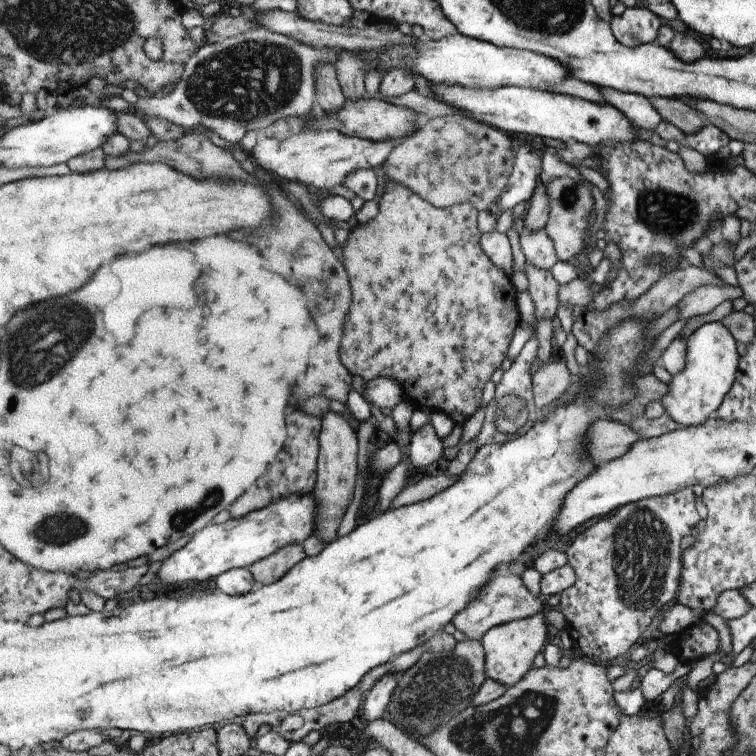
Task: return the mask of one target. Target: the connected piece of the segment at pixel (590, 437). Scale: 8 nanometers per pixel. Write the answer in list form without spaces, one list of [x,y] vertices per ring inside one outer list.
[[[601,418],[587,430],[587,450],[595,466],[623,458],[625,452],[639,442],[641,436],[627,424],[617,424],[611,418]]]

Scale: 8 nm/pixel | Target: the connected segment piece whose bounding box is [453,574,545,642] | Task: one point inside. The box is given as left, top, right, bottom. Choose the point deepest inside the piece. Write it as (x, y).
(506, 599)

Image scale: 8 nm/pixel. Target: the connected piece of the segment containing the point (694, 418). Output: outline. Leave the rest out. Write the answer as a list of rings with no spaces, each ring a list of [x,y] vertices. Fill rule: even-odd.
[[[723,322],[703,324],[687,338],[685,368],[681,374],[673,376],[671,384],[667,384],[667,396],[659,402],[665,408],[665,414],[669,414],[675,424],[679,424],[681,428],[691,428],[711,422],[715,410],[721,406],[723,398],[735,382],[737,364],[741,358],[735,352],[735,342],[735,336]]]

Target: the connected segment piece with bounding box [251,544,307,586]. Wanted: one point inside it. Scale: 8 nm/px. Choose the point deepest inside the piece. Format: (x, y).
(276, 567)

